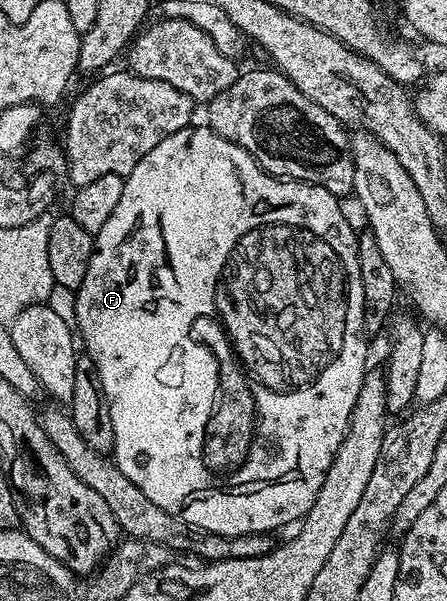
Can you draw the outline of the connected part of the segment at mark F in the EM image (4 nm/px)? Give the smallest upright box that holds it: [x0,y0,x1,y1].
[73,125,371,535]

